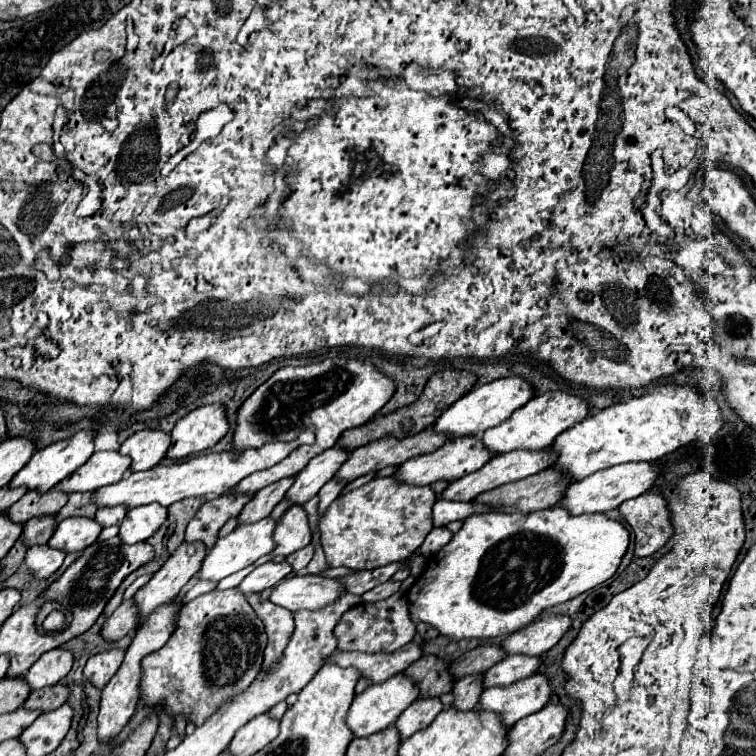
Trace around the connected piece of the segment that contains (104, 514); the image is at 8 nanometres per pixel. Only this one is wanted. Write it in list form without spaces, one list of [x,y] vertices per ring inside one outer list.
[[[100,508],[94,516],[96,522],[100,522],[102,526],[112,526],[112,524],[120,524],[122,518],[126,516],[128,508]]]

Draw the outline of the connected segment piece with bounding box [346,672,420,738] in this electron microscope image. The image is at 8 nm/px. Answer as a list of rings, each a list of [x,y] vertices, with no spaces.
[[[400,672],[390,676],[386,682],[382,684],[370,684],[362,694],[358,694],[350,706],[346,724],[348,728],[354,732],[354,736],[362,738],[362,736],[370,736],[374,732],[380,732],[384,728],[388,728],[390,724],[396,722],[396,718],[420,696],[420,690],[416,686],[416,682],[412,678],[408,678],[408,674]]]

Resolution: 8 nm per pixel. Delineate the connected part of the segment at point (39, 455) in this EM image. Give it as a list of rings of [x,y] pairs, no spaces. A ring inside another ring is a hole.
[[[94,428],[88,430],[80,430],[74,436],[54,442],[46,448],[40,448],[34,452],[34,456],[30,458],[30,462],[12,478],[12,482],[8,484],[8,488],[18,488],[18,486],[28,486],[28,490],[40,490],[40,492],[48,492],[50,488],[54,488],[58,482],[62,482],[66,476],[70,476],[74,470],[78,470],[92,454],[94,454],[94,438],[96,432]]]

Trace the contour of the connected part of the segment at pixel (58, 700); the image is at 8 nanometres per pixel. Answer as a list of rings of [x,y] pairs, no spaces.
[[[58,682],[56,686],[48,686],[48,688],[42,688],[42,690],[34,690],[28,696],[28,700],[24,702],[24,708],[50,712],[54,708],[60,708],[66,700],[68,700],[68,686],[64,682]]]

